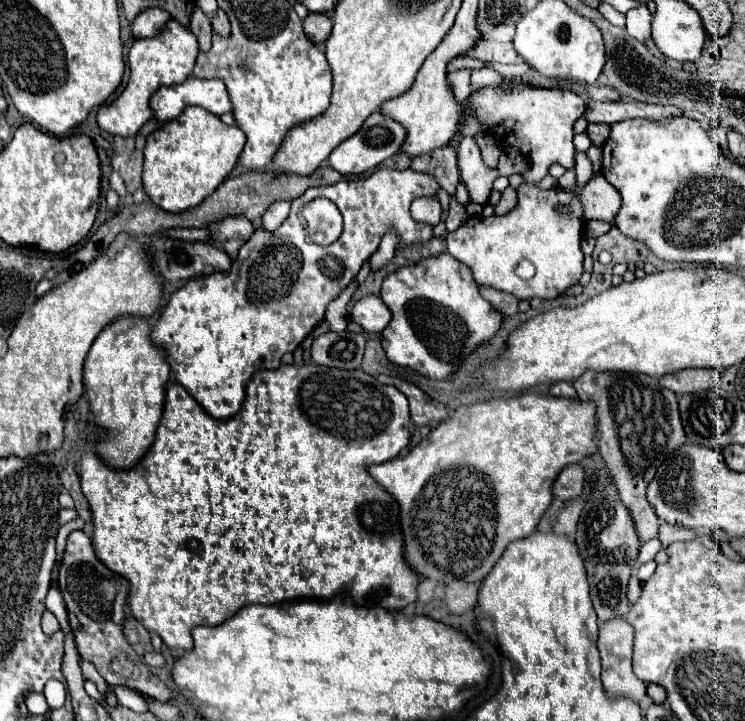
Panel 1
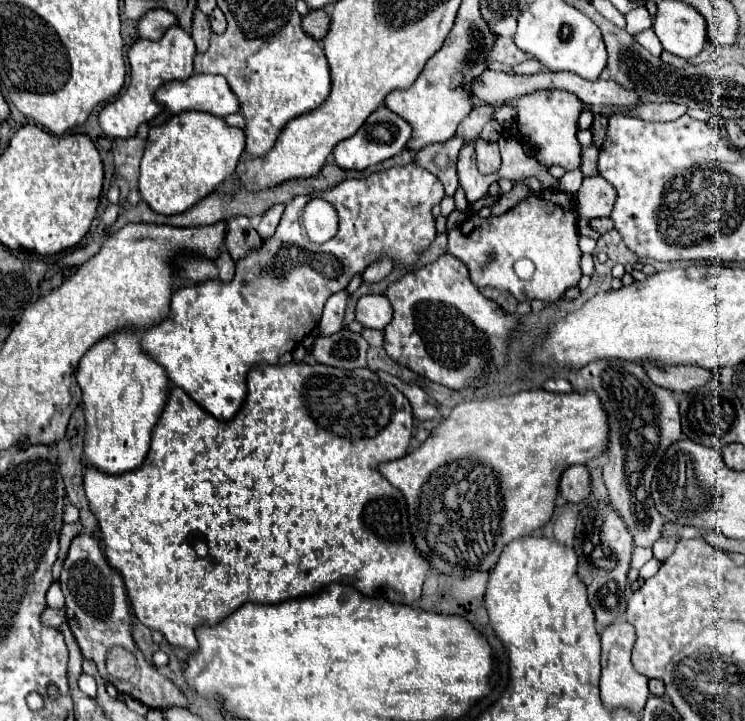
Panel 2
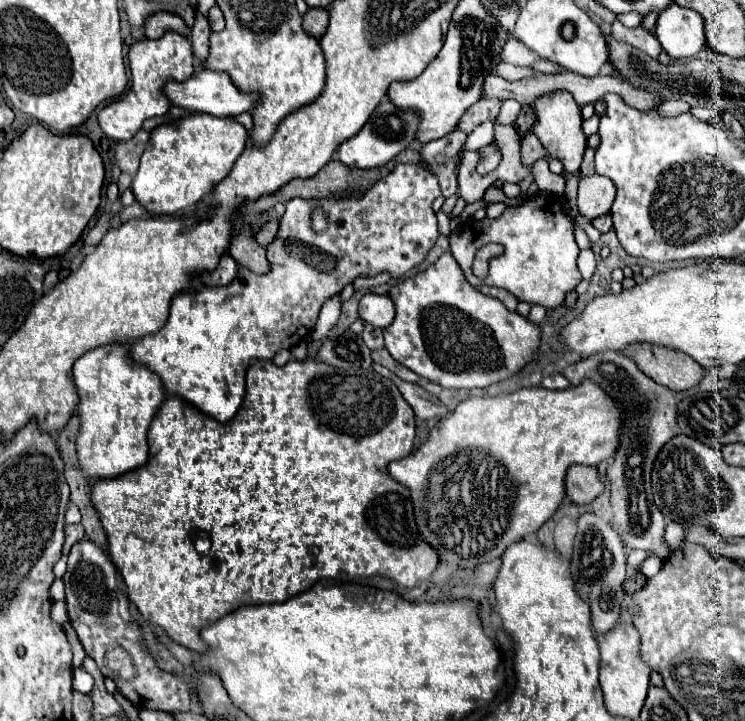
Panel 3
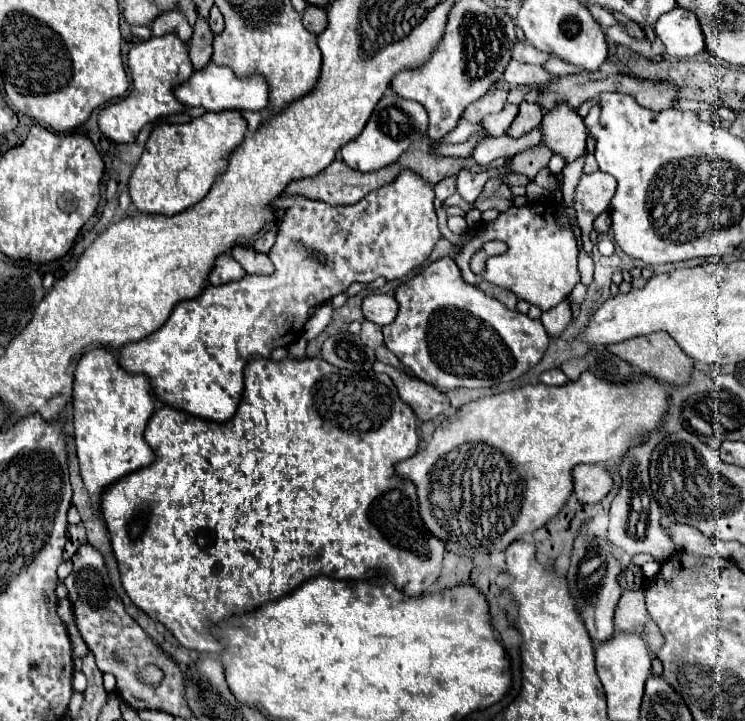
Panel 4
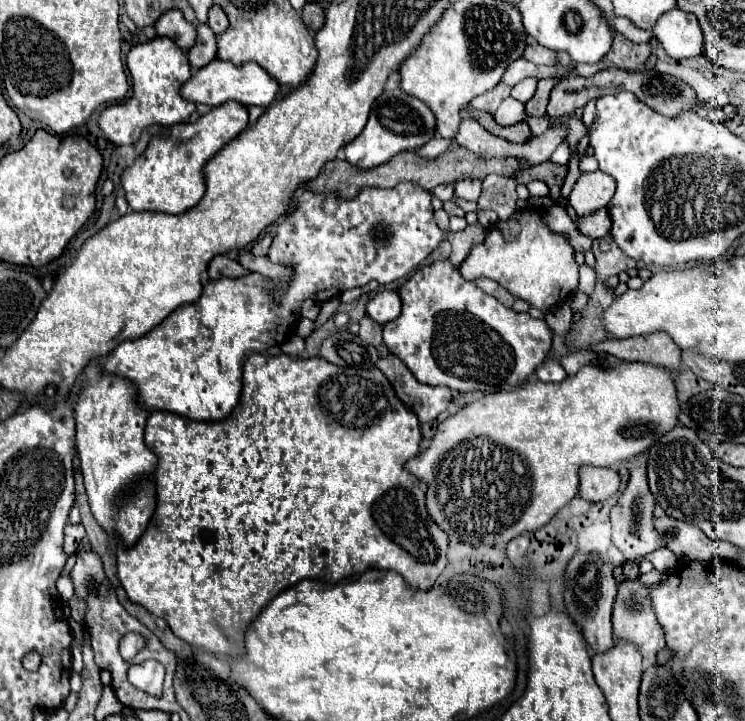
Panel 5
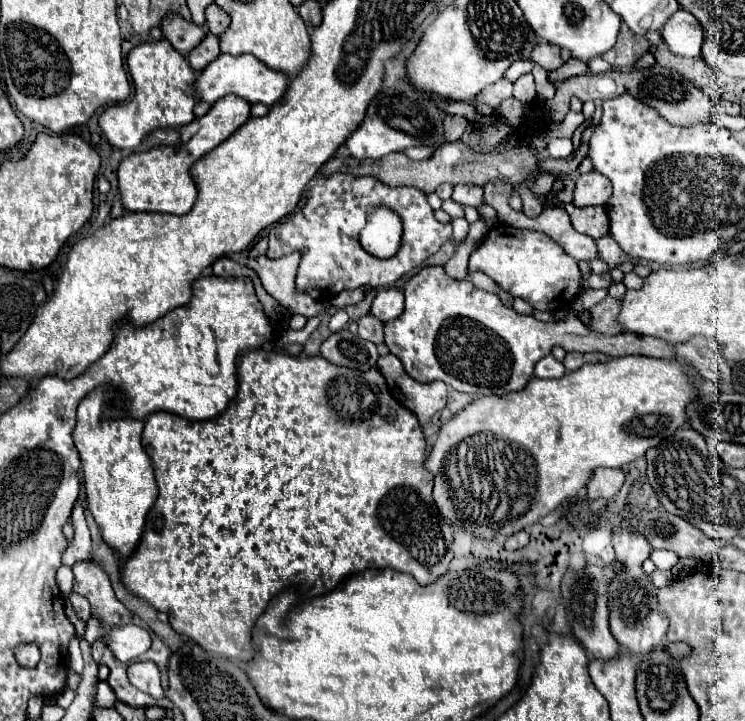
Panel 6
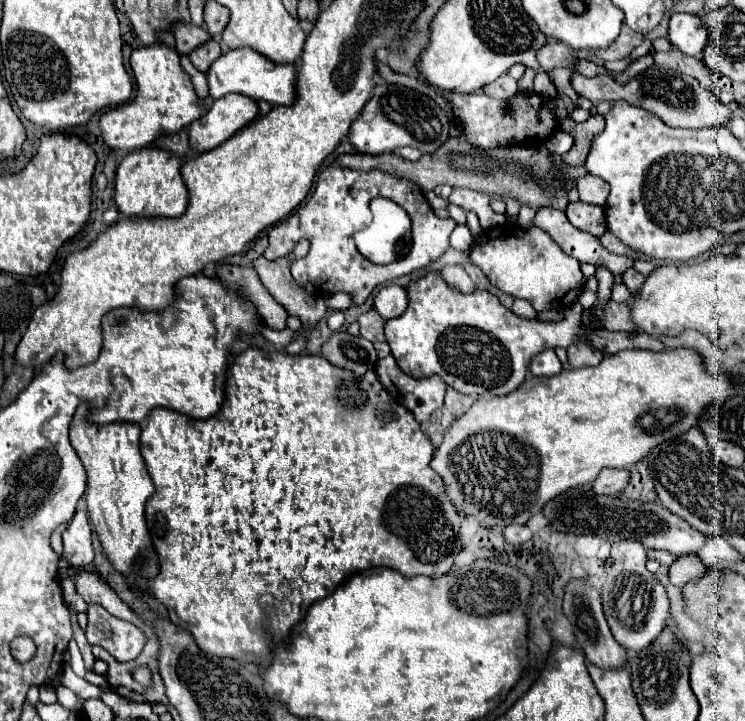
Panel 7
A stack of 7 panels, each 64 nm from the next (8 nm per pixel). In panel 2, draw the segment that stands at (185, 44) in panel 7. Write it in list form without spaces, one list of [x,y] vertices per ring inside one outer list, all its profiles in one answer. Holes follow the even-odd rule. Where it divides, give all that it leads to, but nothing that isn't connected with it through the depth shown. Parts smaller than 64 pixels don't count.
[[[148,10],[140,20],[138,20],[138,34],[140,38],[148,40],[160,40],[164,32],[176,24],[176,16],[168,10]]]

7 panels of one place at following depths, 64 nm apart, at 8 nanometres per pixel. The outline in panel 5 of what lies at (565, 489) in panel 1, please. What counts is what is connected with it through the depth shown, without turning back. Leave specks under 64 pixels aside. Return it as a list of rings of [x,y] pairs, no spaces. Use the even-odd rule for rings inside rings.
[[[582,466],[578,476],[580,476],[578,496],[584,500],[590,500],[590,502],[602,502],[602,500],[610,498],[620,486],[620,476],[612,468]]]

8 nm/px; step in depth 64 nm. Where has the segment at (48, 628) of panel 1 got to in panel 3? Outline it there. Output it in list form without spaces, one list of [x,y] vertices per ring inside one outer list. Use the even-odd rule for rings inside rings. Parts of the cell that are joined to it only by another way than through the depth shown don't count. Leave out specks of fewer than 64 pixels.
[[[54,602],[54,604],[52,604],[52,620],[56,620],[56,624],[64,624],[64,622],[68,622],[66,602]]]

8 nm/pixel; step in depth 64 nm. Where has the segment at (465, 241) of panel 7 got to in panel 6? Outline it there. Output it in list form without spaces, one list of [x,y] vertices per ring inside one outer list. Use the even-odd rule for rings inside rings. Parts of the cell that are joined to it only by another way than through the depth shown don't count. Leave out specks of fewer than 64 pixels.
[[[454,218],[454,220],[452,220],[452,230],[454,230],[454,234],[452,234],[452,240],[454,240],[454,242],[464,240],[464,236],[466,236],[466,232],[468,232],[468,222],[466,222],[466,218]]]

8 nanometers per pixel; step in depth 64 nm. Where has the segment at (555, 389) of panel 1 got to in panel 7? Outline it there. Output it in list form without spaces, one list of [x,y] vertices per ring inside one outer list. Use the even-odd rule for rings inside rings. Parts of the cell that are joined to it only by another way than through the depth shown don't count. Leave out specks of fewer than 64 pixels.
[[[544,350],[530,362],[530,372],[534,376],[556,376],[562,370],[562,364],[554,350]]]

